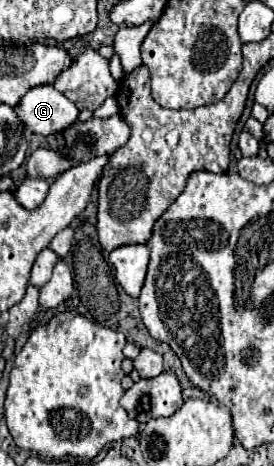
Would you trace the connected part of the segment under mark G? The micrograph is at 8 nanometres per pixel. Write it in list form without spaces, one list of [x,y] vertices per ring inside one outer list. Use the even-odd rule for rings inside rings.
[[[53,85],[29,89],[17,107],[17,117],[31,133],[53,135],[77,119],[79,109]]]

